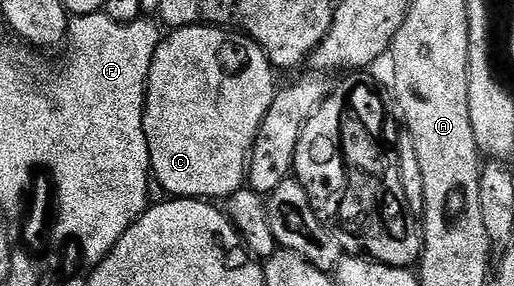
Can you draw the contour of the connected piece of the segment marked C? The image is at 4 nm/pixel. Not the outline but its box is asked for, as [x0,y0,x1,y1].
[143,25,277,199]

